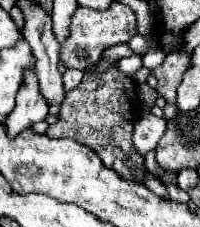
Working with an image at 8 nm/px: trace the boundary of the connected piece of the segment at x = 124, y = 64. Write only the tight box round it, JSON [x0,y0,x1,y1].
[119,56,143,76]

